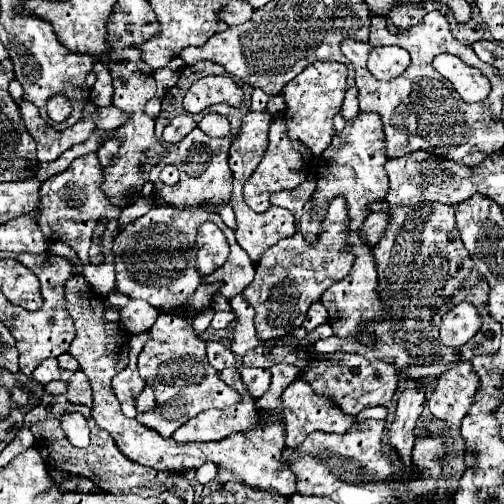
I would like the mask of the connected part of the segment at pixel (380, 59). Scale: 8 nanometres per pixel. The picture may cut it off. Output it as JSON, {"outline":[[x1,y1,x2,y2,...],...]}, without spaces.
{"outline":[[398,46,377,47,368,58,367,69,381,81,389,81,401,75,410,64,409,53]]}

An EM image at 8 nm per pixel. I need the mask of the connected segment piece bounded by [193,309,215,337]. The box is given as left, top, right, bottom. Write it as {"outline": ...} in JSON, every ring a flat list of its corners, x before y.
{"outline":[[207,309,205,313,201,313,201,315,197,315,197,317,193,319,193,329,197,331,197,335,199,335,199,337,201,337,201,333,203,333,203,331,207,331,207,327,209,327,209,323,211,323,213,315,215,315,215,311,213,311,213,309]]}

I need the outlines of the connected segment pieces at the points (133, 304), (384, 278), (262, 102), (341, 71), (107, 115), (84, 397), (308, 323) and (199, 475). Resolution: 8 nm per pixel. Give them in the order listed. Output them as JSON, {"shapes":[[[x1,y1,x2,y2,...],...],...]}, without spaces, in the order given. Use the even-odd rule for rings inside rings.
{"shapes":[[[131,299,121,309,121,325,125,325,125,329,129,329,131,335,149,331,157,317,159,317,157,309,153,309,153,305,147,301,141,301,141,299]],[[377,201,369,205,369,211,389,211,389,229,385,229,385,237,381,237,381,241,373,247,379,273,377,291,385,307,385,321,377,321,375,325,377,343,371,349,365,349,353,337,329,337,317,341,315,349,319,353,357,353,367,361,379,359,391,363,397,371,403,371,409,365,447,365,471,361,475,355,495,355,499,349,501,325,487,311,489,285,461,243,461,235,455,225,455,207,443,203,399,207,389,205,387,201],[461,301,471,301,483,319,483,327,475,335,475,351,471,351,473,347,469,345,463,345,461,349,449,349,443,347,439,339,441,317]],[[253,89,253,95,251,95,251,111,265,111,267,101,269,101,269,95,265,91]],[[315,61,315,65,309,65,303,73,299,73,283,89,283,97,287,101,287,109,283,117,289,129,289,139,305,143,313,151,313,155,319,157,329,147,335,135,333,117,341,109,345,91,347,91,347,67,343,63]],[[111,105,111,107,95,109,93,121,97,127,107,127,107,131,113,131,113,129,117,129,117,125,125,125,127,117,125,117,125,113,121,113,121,109]],[[75,371,71,381,67,383,67,399,69,403,91,407,91,385,83,371]],[[313,303,311,307,309,307,309,313,307,313,307,317,305,317,305,323,303,323,303,327,307,329,307,331,313,331,317,325,321,325,321,323,327,323,327,309,321,305,321,303]],[[205,463,205,465,201,465,201,467,195,471,195,479,197,479,201,485,211,483,211,481,215,479,215,475,217,475,217,465,213,465,213,463]]]}

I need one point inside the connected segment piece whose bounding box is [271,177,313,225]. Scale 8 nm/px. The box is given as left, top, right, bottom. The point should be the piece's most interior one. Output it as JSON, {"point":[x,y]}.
{"point":[294,200]}

